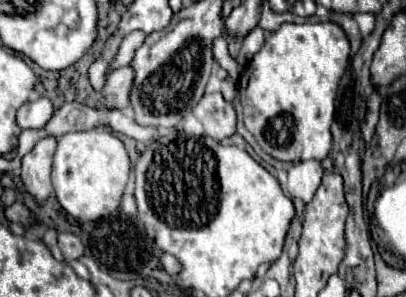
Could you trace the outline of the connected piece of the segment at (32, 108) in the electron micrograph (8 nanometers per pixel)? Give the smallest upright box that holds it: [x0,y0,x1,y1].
[17,97,53,129]

